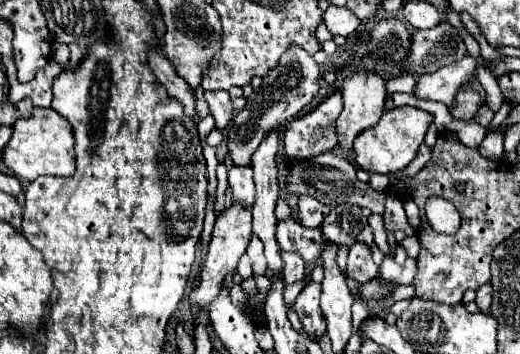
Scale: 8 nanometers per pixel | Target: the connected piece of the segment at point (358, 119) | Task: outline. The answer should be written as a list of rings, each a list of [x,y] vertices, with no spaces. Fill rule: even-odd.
[[[359,72],[359,74],[353,74],[349,76],[343,86],[341,86],[341,94],[343,94],[343,102],[345,102],[345,108],[341,112],[341,116],[337,118],[335,122],[335,130],[337,130],[337,136],[339,136],[339,148],[345,156],[351,156],[353,154],[353,140],[359,132],[363,132],[365,128],[371,128],[379,122],[381,114],[385,112],[383,104],[385,104],[385,98],[387,98],[387,92],[385,92],[385,84],[381,80],[381,76],[377,74],[369,74],[369,72]]]

